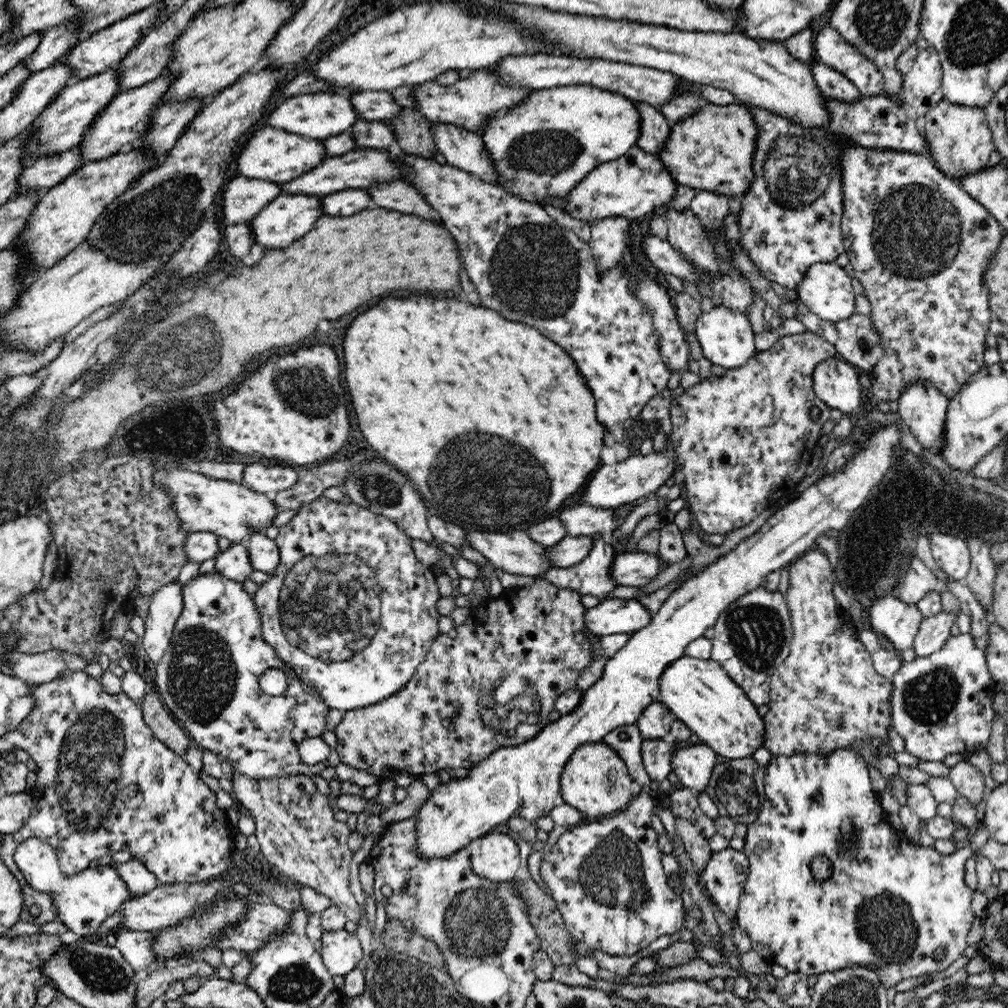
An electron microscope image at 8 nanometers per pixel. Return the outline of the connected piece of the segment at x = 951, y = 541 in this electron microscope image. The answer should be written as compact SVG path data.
M944 533L929 538L931 553L936 564L950 578L960 580L967 575L971 565L970 547L964 539Z

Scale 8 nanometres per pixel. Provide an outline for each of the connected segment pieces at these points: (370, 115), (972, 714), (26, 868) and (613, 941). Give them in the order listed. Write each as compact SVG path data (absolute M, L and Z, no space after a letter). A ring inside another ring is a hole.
M360 91L350 95L350 101L358 113L358 119L382 121L402 112L391 91Z
M959 633L948 637L942 648L930 656L916 657L911 662L904 662L894 674L891 679L894 686L891 695L891 722L898 735L904 739L906 752L915 760L943 762L951 754L969 756L976 748L986 748L995 720L993 699L998 692L986 664L986 655L984 650L976 647L970 633Z
M32 836L21 842L14 852L14 861L31 887L50 895L56 907L57 920L68 925L68 930L83 937L92 936L109 915L132 897L126 881L111 865L94 864L74 876L66 876L58 864L55 850L38 837Z
M636 724L616 728L602 740L624 760L630 776L640 784L639 795L619 813L599 820L585 821L582 825L569 828L554 846L547 847L548 850L541 853L539 859L540 876L562 913L565 927L569 929L571 936L585 948L599 950L614 957L631 957L642 948L650 946L652 941L660 936L676 937L684 928L686 916L682 895L668 884L668 876L660 861L659 835L652 828L652 815L656 813L659 801L650 789L652 778L644 767L643 740Z

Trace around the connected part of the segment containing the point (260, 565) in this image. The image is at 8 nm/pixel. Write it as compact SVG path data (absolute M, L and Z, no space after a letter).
M254 533L246 542L253 570L272 574L278 566L280 551L275 540L264 533Z

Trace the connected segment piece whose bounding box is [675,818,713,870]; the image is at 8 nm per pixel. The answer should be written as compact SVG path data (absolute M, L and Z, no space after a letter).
M676 819L675 827L675 831L684 843L685 851L693 862L693 866L702 870L708 864L708 858L712 856L713 852L708 844L708 839L704 838L702 833L686 819Z

